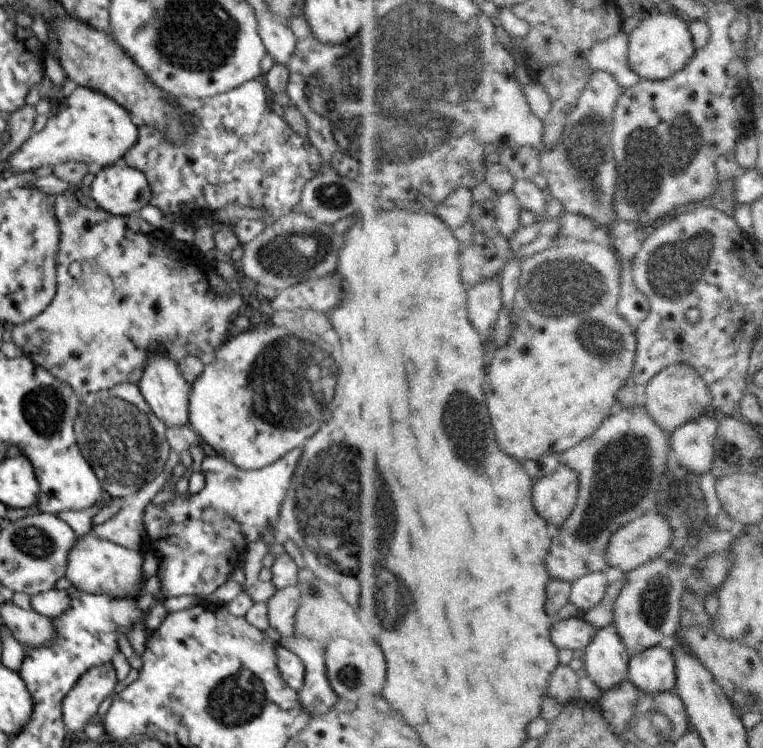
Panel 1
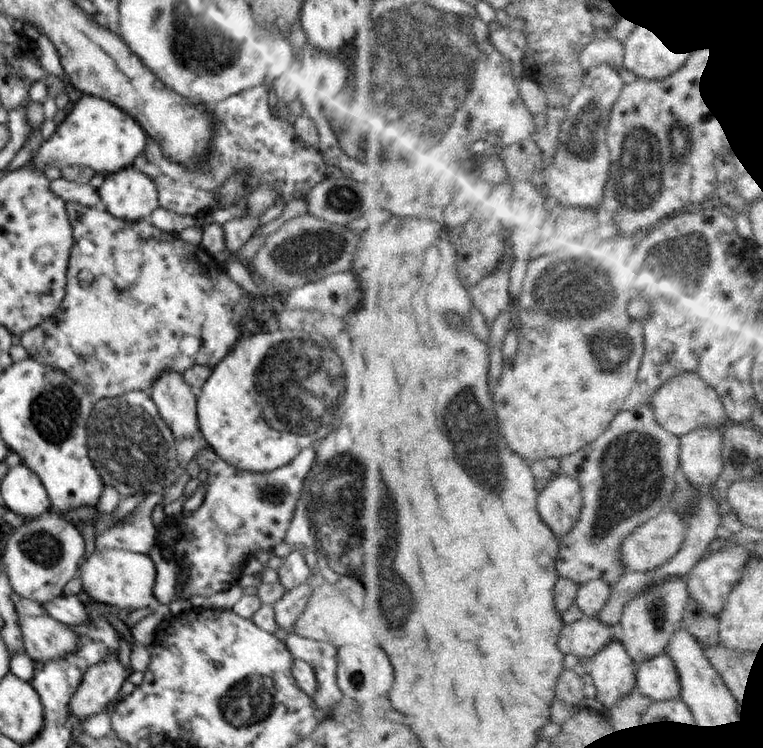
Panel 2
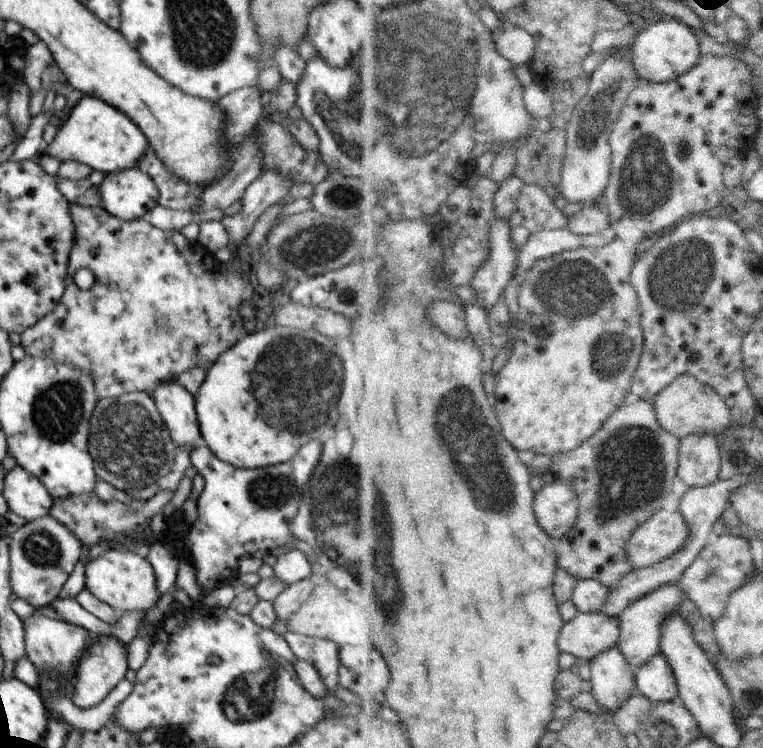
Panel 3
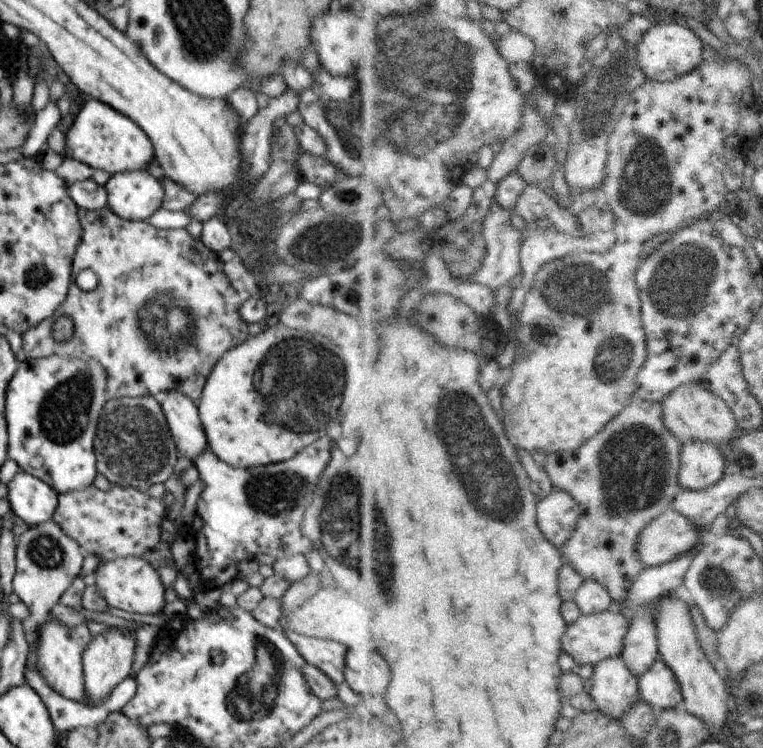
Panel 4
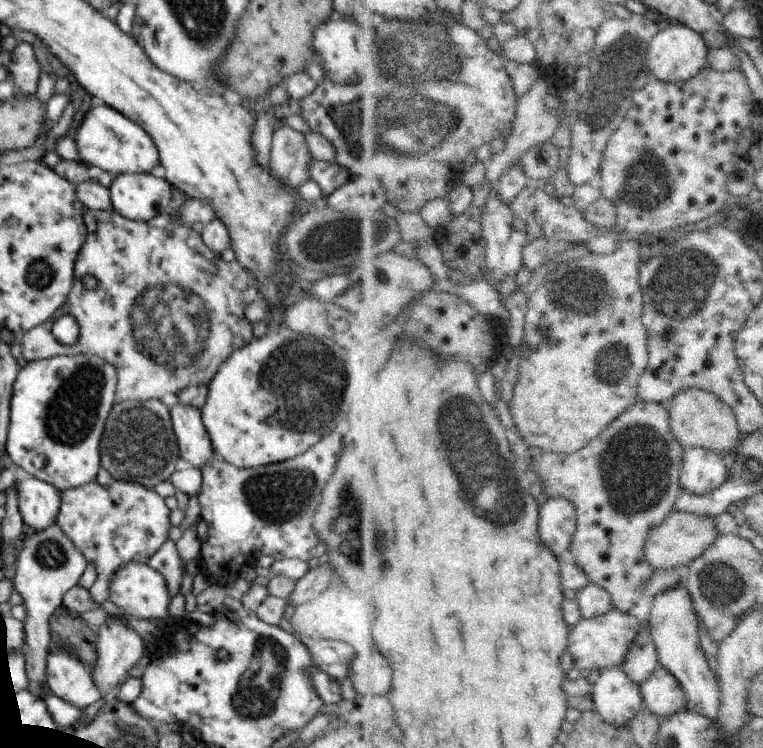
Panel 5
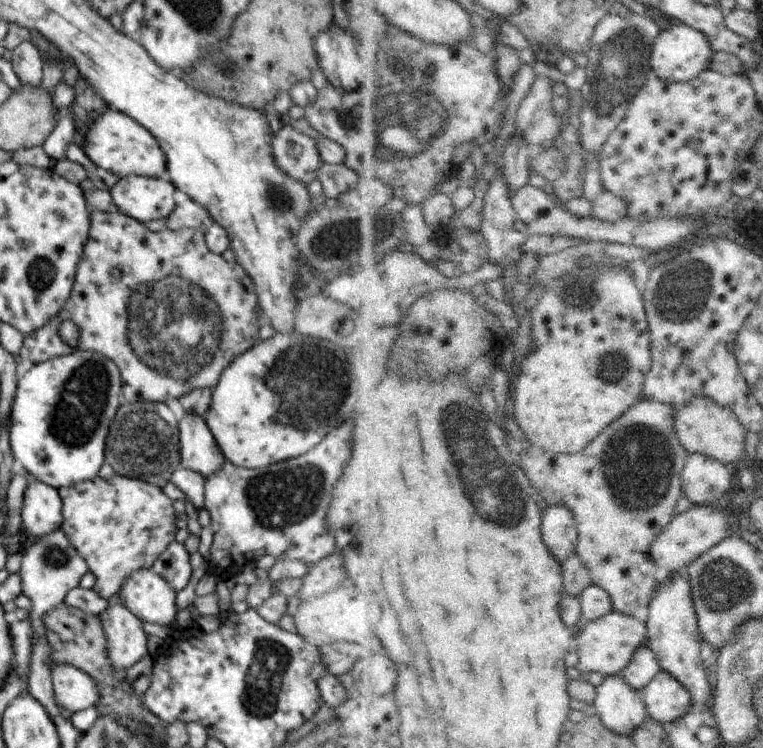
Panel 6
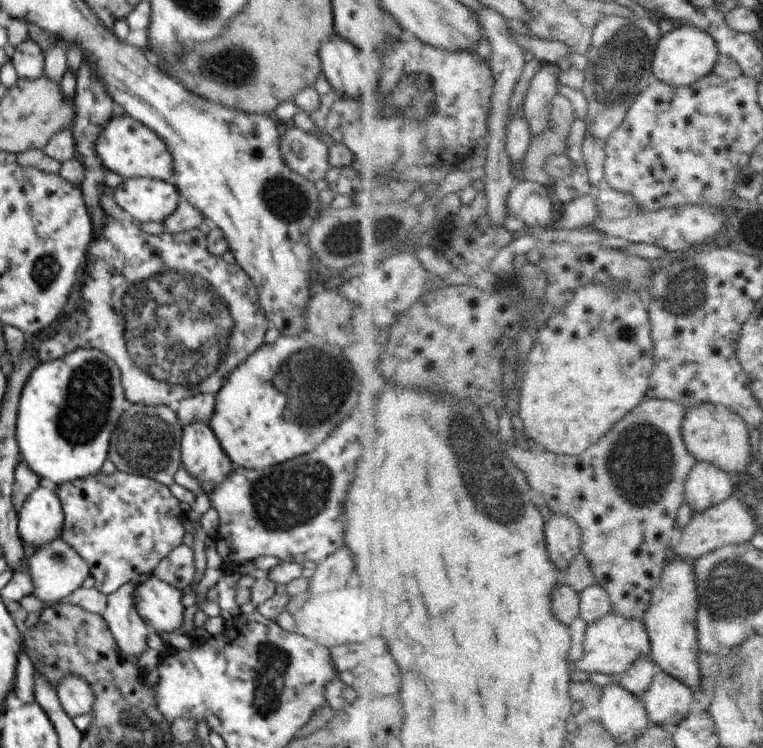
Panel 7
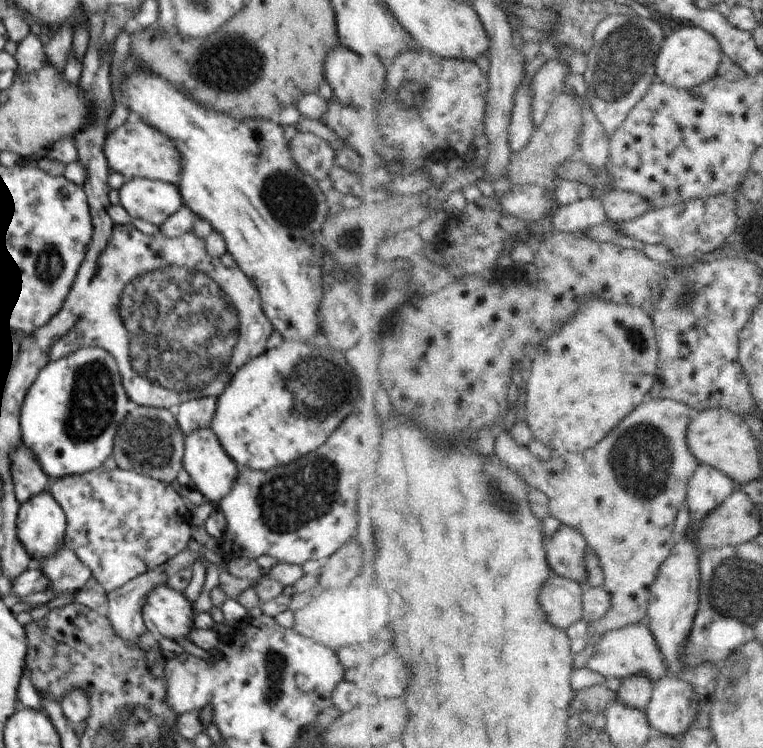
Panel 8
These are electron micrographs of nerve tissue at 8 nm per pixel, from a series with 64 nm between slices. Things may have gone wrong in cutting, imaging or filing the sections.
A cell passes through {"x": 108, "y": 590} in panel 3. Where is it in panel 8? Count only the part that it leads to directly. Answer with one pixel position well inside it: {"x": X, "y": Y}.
{"x": 167, "y": 614}

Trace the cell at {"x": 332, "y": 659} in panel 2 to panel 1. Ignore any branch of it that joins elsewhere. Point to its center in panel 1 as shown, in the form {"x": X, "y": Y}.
{"x": 318, "y": 696}

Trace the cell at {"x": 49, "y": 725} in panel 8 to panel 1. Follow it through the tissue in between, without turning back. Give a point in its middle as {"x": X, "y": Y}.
{"x": 3, "y": 701}

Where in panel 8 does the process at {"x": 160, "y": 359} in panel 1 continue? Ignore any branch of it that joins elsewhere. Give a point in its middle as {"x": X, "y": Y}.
{"x": 213, "y": 472}

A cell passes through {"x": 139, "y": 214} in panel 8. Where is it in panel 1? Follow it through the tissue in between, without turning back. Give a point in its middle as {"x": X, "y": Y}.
{"x": 120, "y": 190}

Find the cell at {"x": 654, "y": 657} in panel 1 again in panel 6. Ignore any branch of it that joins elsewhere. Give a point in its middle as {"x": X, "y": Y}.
{"x": 668, "y": 699}

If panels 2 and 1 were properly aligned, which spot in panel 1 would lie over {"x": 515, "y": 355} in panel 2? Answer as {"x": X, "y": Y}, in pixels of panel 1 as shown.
{"x": 510, "y": 352}

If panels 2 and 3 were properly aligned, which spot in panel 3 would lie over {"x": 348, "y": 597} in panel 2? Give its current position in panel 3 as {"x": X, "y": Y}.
{"x": 343, "y": 594}

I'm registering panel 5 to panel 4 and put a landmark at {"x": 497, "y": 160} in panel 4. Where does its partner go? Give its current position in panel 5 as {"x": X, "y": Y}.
{"x": 497, "y": 160}

